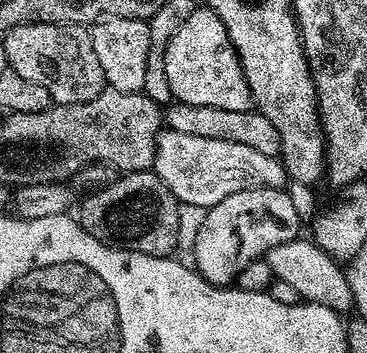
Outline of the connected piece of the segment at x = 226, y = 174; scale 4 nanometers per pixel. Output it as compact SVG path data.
M173 129L161 132L160 136L157 137L156 157L152 160L152 169L156 177L176 196L180 204L198 204L199 207L204 207L206 210L211 209L213 205L222 203L222 199L226 199L226 195L234 195L238 191L246 191L247 189L284 189L289 184L288 173L284 170L284 163L279 156L262 155L262 151L254 151L254 147L246 147L246 143L226 143L226 139L201 139L198 135L182 135Z

